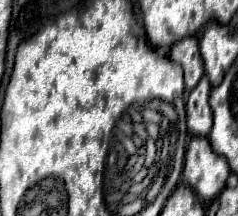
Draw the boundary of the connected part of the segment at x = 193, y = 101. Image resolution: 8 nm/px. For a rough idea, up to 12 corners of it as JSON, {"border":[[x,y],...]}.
{"border":[[210,81],[188,95],[188,131],[208,137],[212,129],[212,109],[208,105]]}

